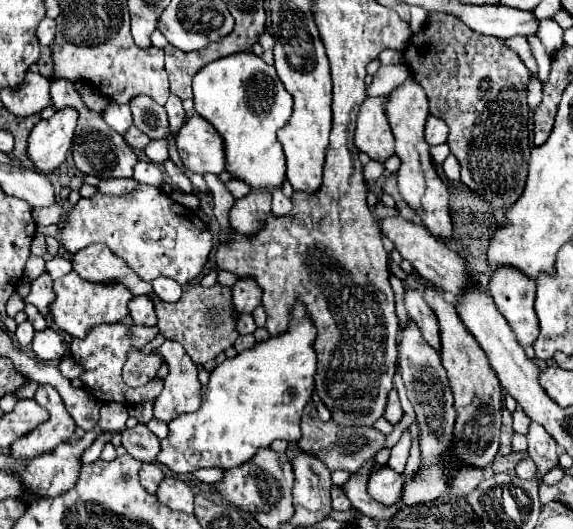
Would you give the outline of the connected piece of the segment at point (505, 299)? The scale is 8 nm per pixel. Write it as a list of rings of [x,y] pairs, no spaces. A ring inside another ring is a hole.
[[[501,267],[491,275],[489,293],[513,329],[519,345],[533,345],[539,335],[537,315],[533,311],[535,283],[513,267]]]

